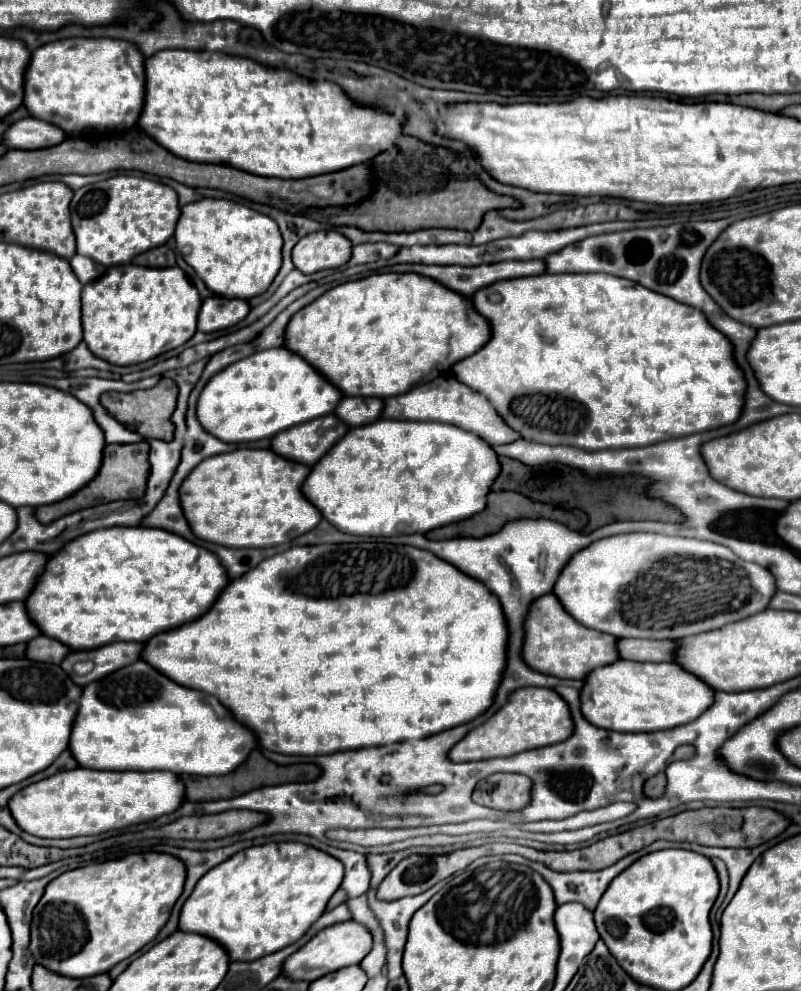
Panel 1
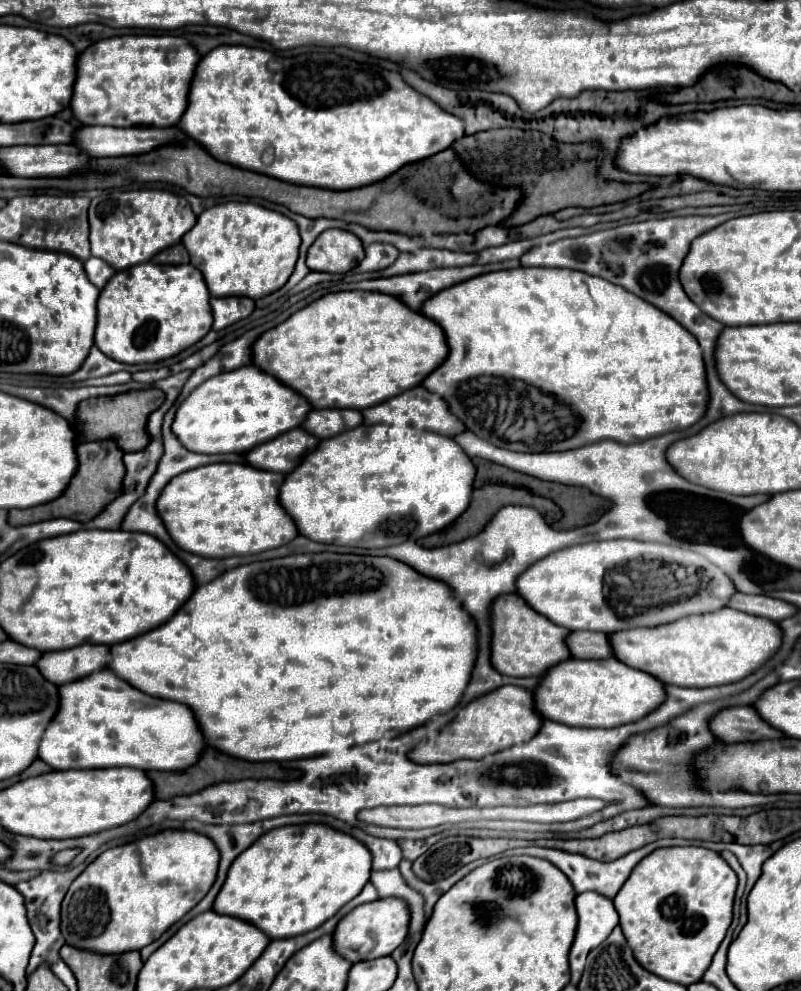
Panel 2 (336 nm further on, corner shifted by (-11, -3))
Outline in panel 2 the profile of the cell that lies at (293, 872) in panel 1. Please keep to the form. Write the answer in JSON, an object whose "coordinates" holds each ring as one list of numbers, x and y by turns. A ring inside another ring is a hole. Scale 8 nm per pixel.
{"coordinates":[[320,823,272,829,252,843,228,869,214,911,260,927,270,939,288,939,314,931,352,901,370,879,372,857,350,835]]}

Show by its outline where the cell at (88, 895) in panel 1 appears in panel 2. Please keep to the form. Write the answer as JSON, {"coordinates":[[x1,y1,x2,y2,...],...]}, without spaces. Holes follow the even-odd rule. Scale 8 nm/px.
{"coordinates":[[160,831,104,851,70,885,62,901,60,929,64,941,78,949,92,949,92,953,140,951,204,899,216,879,218,861,216,845,208,837,192,831]]}

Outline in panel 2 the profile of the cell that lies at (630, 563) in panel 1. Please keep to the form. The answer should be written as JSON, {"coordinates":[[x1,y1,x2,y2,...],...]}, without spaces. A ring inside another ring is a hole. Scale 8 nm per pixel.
{"coordinates":[[614,539,574,545,536,561,528,571,524,571,524,575,520,575,518,593,552,623,566,627,570,631,586,629,610,635,622,629,658,627,678,621,682,617,720,611,728,607,724,605,724,601,728,601,732,593,736,593,736,585,720,567,712,565,704,555,696,551,664,543]]}

